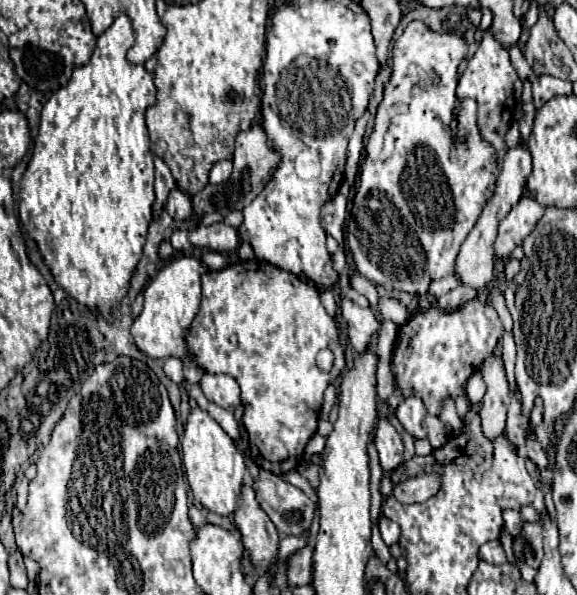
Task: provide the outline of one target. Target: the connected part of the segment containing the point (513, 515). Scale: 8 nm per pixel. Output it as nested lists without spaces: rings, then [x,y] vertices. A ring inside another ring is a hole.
[[[505,509],[503,513],[503,521],[505,521],[505,531],[511,535],[517,535],[521,531],[521,517],[517,511],[513,509]]]

